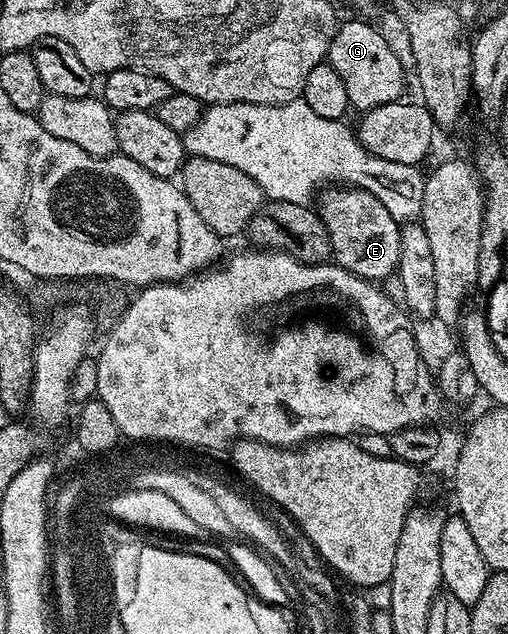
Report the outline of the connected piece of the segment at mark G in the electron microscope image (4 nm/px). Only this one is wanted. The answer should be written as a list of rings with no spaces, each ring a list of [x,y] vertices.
[[[352,19],[337,28],[334,39],[328,48],[326,61],[338,71],[346,93],[349,106],[353,110],[367,111],[382,107],[391,101],[399,101],[404,93],[404,65],[392,45],[378,30],[364,19]]]

